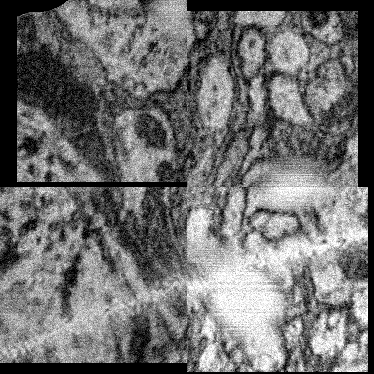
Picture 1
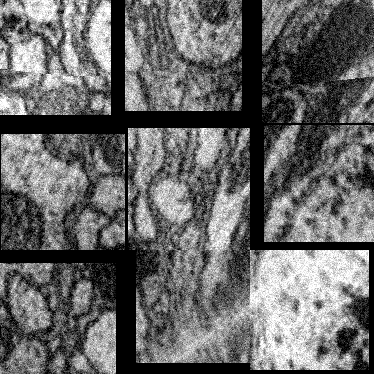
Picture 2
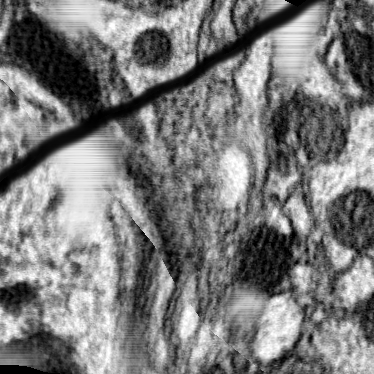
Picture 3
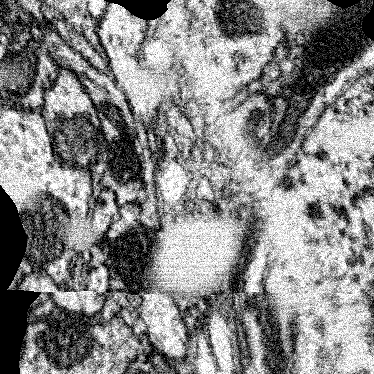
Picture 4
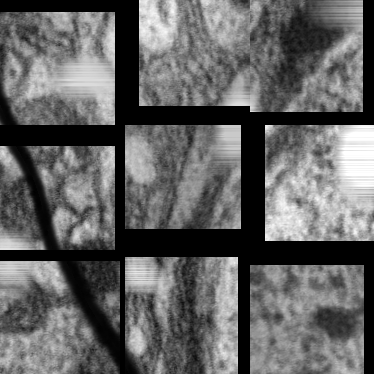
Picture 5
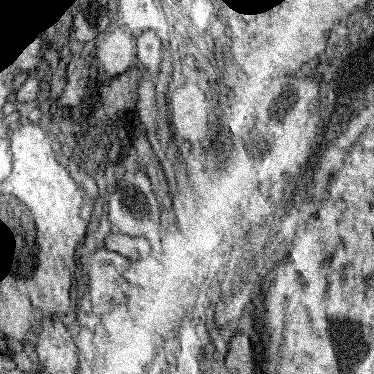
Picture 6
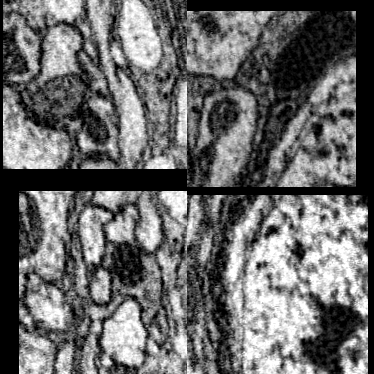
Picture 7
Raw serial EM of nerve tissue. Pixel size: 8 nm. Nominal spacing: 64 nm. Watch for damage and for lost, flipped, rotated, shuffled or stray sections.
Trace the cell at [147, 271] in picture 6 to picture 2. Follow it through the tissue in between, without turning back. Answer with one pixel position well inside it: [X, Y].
[119, 233]

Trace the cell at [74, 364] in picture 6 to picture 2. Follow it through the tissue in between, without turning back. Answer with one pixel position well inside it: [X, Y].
[30, 311]

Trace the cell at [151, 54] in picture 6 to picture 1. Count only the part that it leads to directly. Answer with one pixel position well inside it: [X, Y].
[251, 50]

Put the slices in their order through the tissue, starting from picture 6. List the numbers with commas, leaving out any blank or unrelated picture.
6, 1, 7, 2, 5, 3, 4

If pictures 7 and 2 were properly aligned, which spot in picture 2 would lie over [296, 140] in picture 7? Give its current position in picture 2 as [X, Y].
[350, 134]

